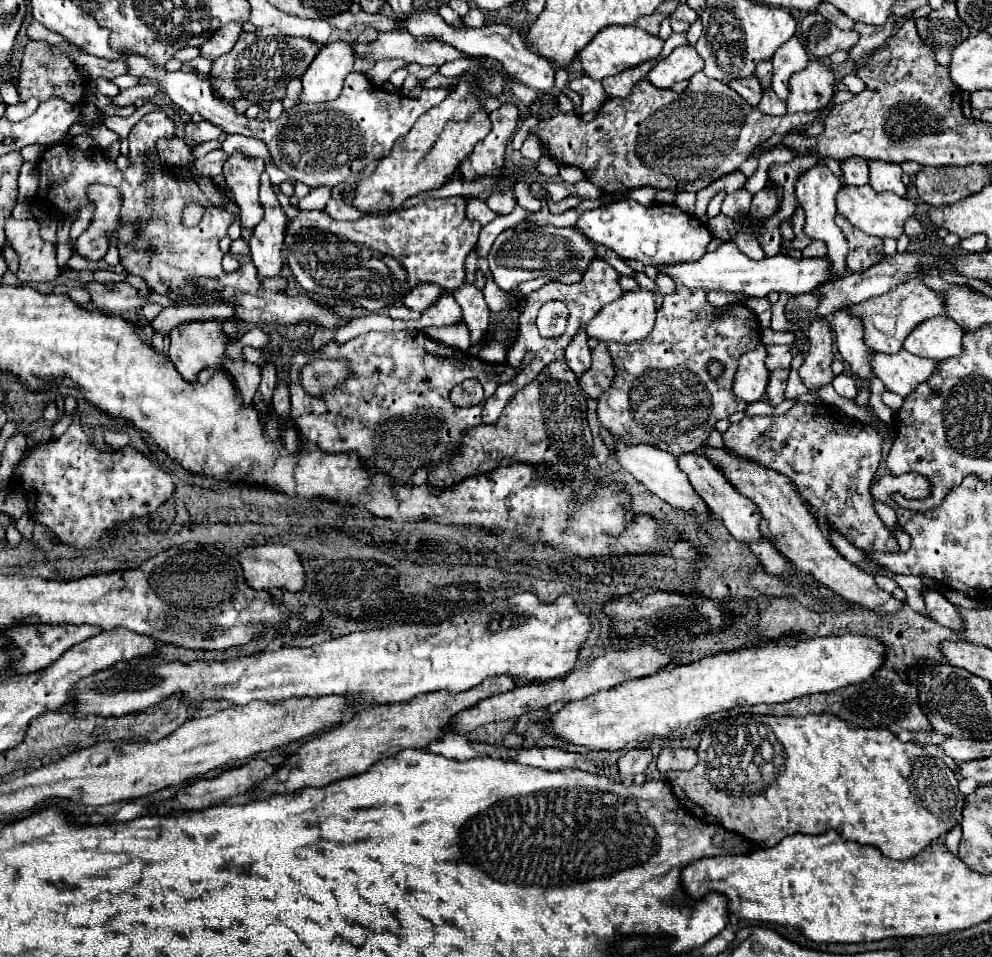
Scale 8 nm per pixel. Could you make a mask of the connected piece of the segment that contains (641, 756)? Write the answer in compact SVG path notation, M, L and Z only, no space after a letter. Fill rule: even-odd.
M634 748L634 750L628 750L618 760L618 770L622 776L626 776L626 782L628 782L628 778L642 774L650 762L652 762L652 752L648 748Z

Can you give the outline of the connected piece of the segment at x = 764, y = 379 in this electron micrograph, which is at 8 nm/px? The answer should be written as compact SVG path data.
M758 344L754 350L746 352L740 358L736 380L734 380L734 392L738 398L746 402L756 402L762 398L766 386L768 386L768 368L766 368L766 348L764 344Z

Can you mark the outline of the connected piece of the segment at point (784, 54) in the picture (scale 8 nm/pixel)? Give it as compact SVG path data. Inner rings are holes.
M792 36L788 42L784 42L772 56L774 64L774 76L772 76L772 90L786 100L788 98L788 80L792 72L798 72L800 68L806 68L808 54L804 46L798 42L796 36Z

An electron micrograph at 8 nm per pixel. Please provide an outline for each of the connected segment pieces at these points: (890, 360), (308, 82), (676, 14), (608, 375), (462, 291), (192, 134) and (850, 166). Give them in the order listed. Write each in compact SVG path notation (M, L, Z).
M900 350L896 354L872 352L870 368L874 376L880 378L890 392L908 396L918 384L928 380L928 376L936 370L936 362L912 356L906 350Z
M332 42L322 46L312 66L302 78L302 102L328 102L340 94L344 78L354 72L356 54L348 42Z
M680 4L672 14L670 14L670 26L672 26L672 32L686 32L694 22L696 22L698 14L688 8L686 4Z
M600 342L596 348L592 348L592 364L590 368L580 376L578 384L590 398L598 398L600 392L608 390L608 384L612 384L614 376L614 364L608 354L606 342Z
M462 284L460 288L456 288L454 296L462 308L464 322L470 328L470 342L472 346L478 346L486 336L488 320L490 320L490 308L484 302L484 294L480 288L472 284Z
M208 120L202 122L186 122L184 124L184 138L194 142L194 144L202 144L208 140L218 140L222 136L220 128L216 128L214 124L210 124Z
M850 156L848 160L842 160L842 178L844 184L852 184L852 186L864 186L868 184L868 162L864 162L858 156Z

